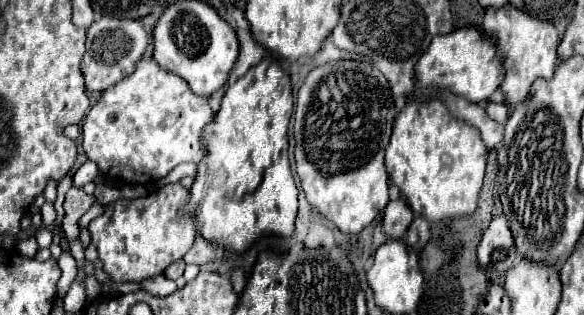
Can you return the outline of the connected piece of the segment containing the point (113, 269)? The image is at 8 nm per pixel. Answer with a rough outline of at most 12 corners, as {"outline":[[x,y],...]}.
{"outline":[[171,183],[89,223],[117,283],[165,273],[195,239]]}

